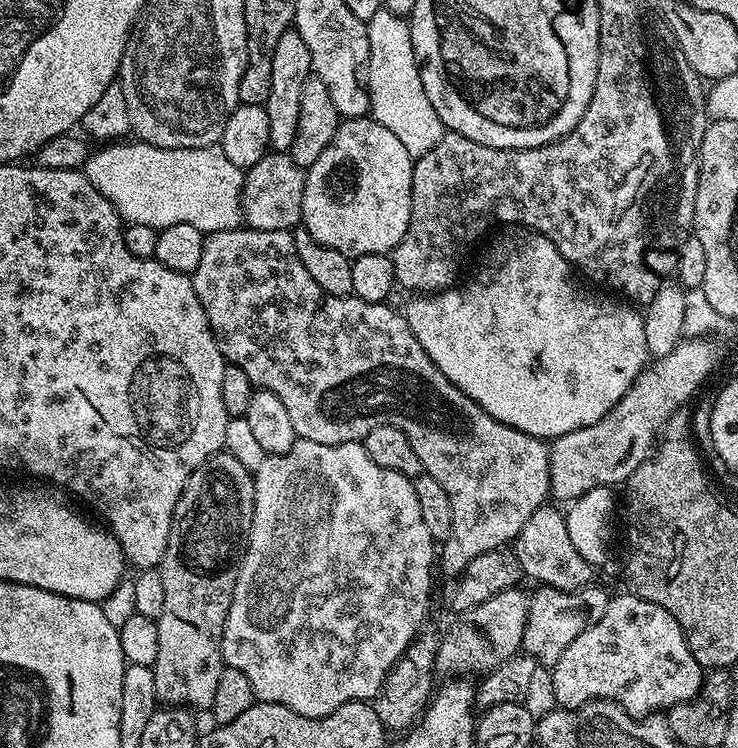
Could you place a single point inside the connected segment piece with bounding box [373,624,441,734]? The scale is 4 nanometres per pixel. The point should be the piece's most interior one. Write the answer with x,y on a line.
407,690

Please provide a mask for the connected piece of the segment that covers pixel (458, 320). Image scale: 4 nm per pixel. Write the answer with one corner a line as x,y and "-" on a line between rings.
519,226
509,227
501,232
504,233
497,238
496,245
493,246
492,253
488,256
488,261
477,270
473,280
466,281
464,285
461,283
459,286
445,288
443,292
417,295
407,301
402,315
407,320
414,338
418,338
418,342
422,342
422,350
426,350
426,354
430,354
434,366
438,366
438,370
442,370
442,374
446,374
446,378
450,378
450,382
454,382
454,386
458,386
458,390
466,393
473,402
482,406
482,410
486,410
486,414
490,414
498,422
509,424
512,428
541,438
555,438
596,424
624,397
626,390
632,388
632,384
649,363
643,315
635,307
629,306
611,295
601,294
591,287
583,288
576,281
577,273
572,265
566,258
562,258
562,254
558,254
558,246
554,246
554,242
550,242
550,238
546,238
540,232

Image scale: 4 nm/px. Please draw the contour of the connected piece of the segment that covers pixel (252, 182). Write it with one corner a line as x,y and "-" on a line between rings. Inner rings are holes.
268,151
244,177
242,216
247,227
287,232
301,223
305,169
292,161
288,152

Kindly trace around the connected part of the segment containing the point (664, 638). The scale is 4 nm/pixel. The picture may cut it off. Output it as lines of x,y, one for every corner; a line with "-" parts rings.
623,595
609,599
606,614
582,630
551,668
552,696
559,707
577,708
591,700
613,700
639,718
693,700
700,693
706,672
694,658
682,626
662,606

